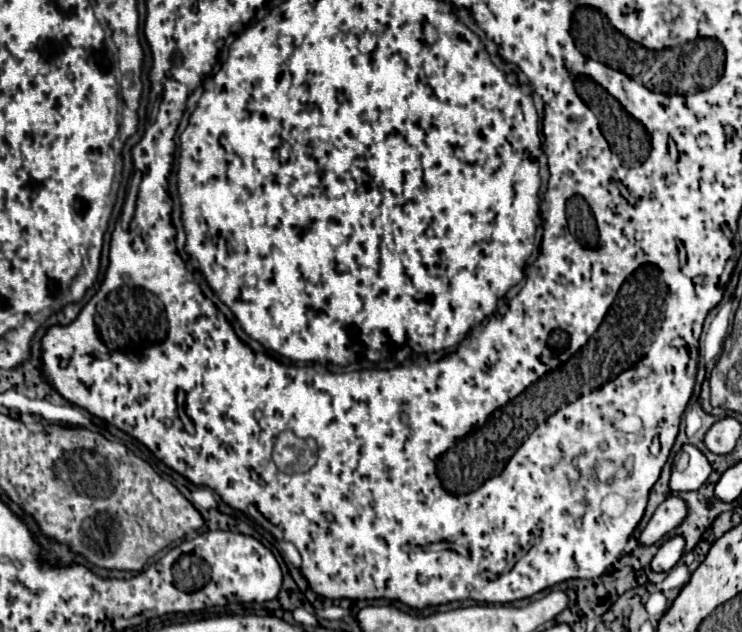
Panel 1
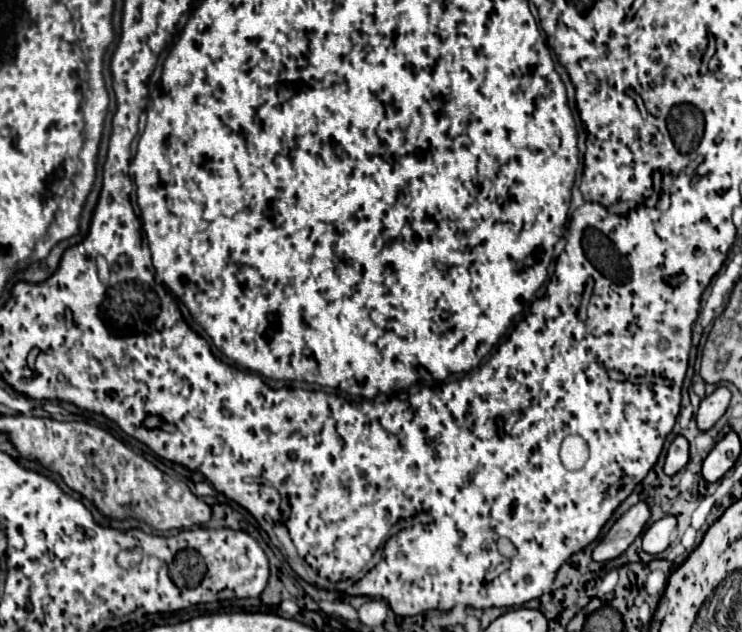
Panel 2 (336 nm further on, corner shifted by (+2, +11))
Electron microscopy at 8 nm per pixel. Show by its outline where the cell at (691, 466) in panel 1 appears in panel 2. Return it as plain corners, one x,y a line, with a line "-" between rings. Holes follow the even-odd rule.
676,437
666,453
666,463
664,463
664,473
666,475
676,475
680,469
686,467
688,463
688,441
686,437

